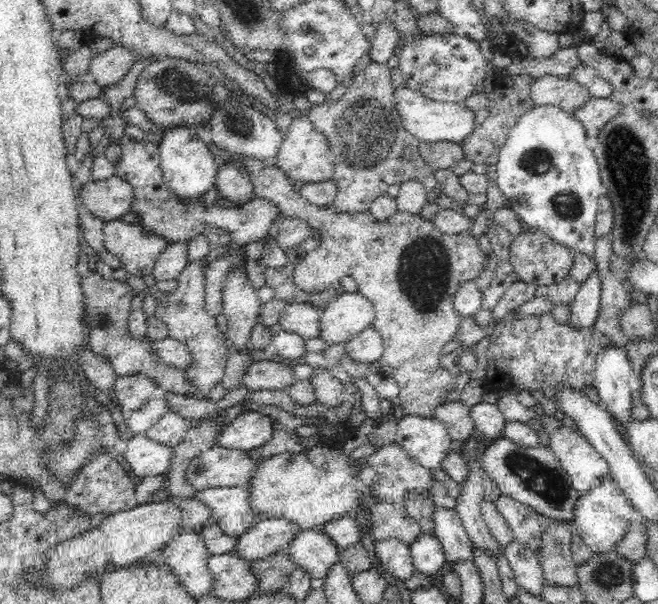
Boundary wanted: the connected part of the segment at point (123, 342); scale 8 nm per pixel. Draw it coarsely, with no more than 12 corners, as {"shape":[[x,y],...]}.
{"shape":[[80,276],[87,348],[116,376],[140,373],[192,394],[184,371],[130,336],[136,296],[126,282]]}

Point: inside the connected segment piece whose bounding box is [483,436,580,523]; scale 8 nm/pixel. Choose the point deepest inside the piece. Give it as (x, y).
(533, 476)

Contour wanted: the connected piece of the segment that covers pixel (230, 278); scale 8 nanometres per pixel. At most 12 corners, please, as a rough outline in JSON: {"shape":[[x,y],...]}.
{"shape":[[245,268],[226,275],[227,340],[246,352],[262,305]]}

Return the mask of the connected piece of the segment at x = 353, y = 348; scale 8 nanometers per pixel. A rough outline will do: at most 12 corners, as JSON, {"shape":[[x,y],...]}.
{"shape":[[372,326],[345,344],[356,362],[378,364],[384,352],[381,334]]}

